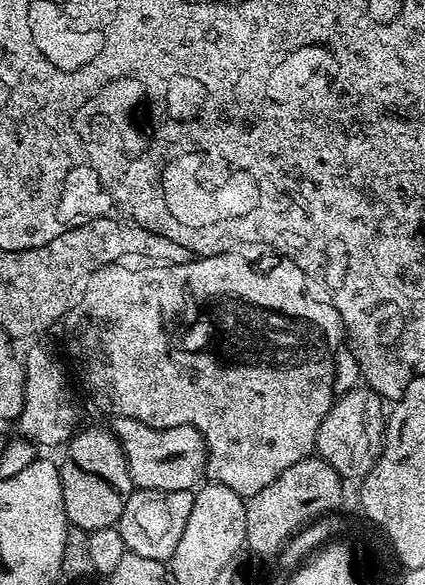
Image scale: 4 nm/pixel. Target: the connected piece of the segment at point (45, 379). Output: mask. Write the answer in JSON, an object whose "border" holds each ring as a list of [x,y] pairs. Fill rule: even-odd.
{"border":[[[40,342],[30,347],[26,356],[23,355],[25,400],[16,426],[19,426],[26,437],[42,446],[61,447],[81,425],[82,410],[78,402],[79,393],[75,388],[69,369],[65,361],[62,362],[59,356],[53,353],[53,350],[52,345]]]}

